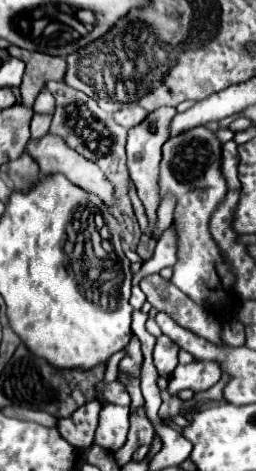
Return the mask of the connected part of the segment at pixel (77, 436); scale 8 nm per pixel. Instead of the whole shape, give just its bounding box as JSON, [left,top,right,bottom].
[58,400,101,447]

